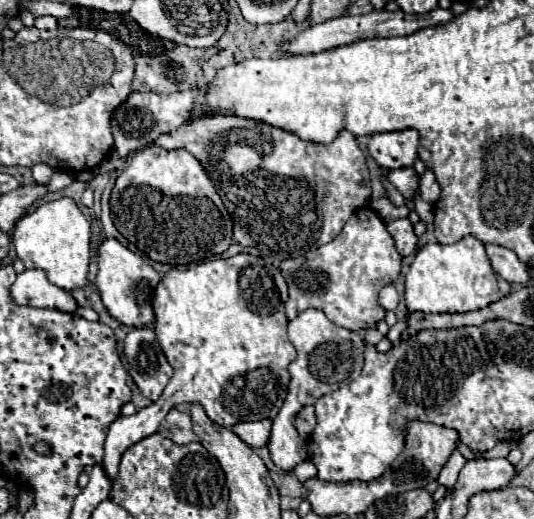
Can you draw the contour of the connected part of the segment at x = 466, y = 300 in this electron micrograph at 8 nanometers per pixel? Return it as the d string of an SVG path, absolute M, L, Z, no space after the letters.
M466 236L454 244L424 244L418 248L410 272L406 274L406 306L410 312L472 312L498 302L510 292L510 284L498 276L490 264L484 242Z

